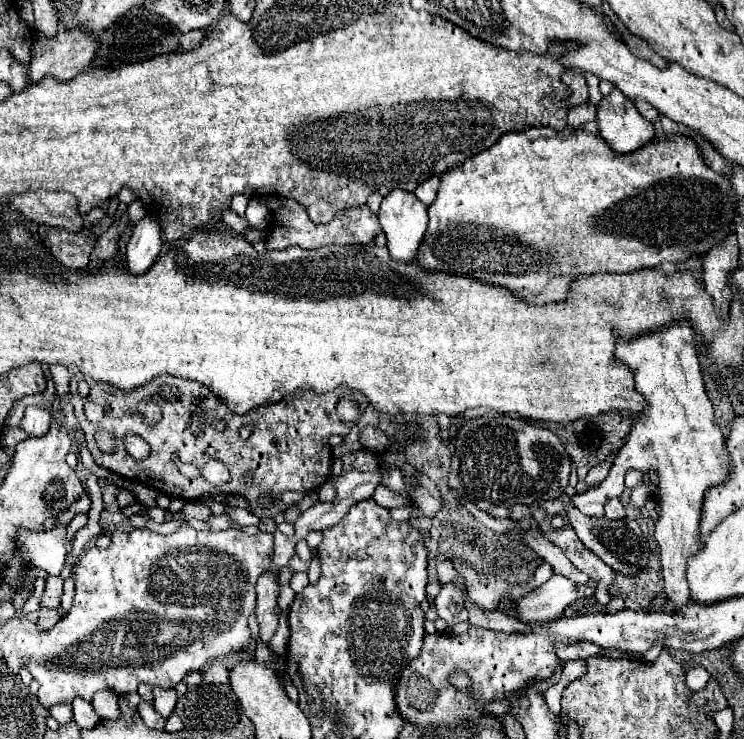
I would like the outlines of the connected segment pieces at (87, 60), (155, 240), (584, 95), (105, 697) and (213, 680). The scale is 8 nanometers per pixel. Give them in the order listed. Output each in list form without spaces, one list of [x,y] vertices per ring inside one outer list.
[[[74,28],[74,30],[66,30],[66,32],[58,32],[56,36],[48,38],[48,36],[38,36],[32,44],[32,62],[28,66],[28,74],[32,82],[40,82],[44,76],[54,76],[56,80],[68,82],[72,80],[76,74],[86,72],[94,58],[96,58],[96,50],[98,50],[98,38],[90,36],[88,32],[84,32],[82,28]]]
[[[149,214],[134,227],[134,234],[128,242],[126,262],[132,274],[144,274],[156,260],[162,250],[162,226],[160,222]]]
[[[568,70],[568,72],[564,72],[562,82],[570,88],[568,108],[578,106],[578,104],[582,104],[582,102],[588,100],[588,84],[586,84],[586,80],[584,80],[584,74],[574,72],[574,70]]]
[[[112,690],[96,692],[92,698],[92,708],[102,720],[114,720],[114,716],[118,716],[118,696]]]
[[[212,664],[204,670],[204,682],[206,684],[228,684],[228,670],[220,664]]]

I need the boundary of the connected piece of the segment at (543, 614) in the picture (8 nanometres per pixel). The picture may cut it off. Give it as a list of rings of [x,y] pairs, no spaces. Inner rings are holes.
[[[554,574],[548,582],[520,598],[510,616],[522,622],[548,622],[560,618],[572,602],[592,596],[594,592],[596,584],[586,584],[580,588],[580,584]]]

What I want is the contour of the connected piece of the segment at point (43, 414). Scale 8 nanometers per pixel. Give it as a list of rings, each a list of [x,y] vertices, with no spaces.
[[[28,406],[26,414],[20,422],[20,428],[28,434],[28,436],[44,436],[50,428],[50,420],[52,420],[52,412],[46,408],[38,408],[38,406]]]

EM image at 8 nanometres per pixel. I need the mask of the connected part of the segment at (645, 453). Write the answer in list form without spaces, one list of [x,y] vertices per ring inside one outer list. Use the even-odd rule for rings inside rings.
[[[678,320],[672,324],[666,324],[662,328],[656,328],[652,332],[642,332],[632,340],[622,340],[620,336],[616,338],[616,352],[614,356],[626,364],[636,380],[636,390],[644,396],[646,406],[640,412],[628,442],[620,448],[614,466],[610,468],[608,478],[572,498],[574,506],[586,514],[586,516],[604,516],[604,502],[610,498],[618,498],[620,490],[624,488],[624,474],[628,468],[640,470],[642,474],[648,474],[654,470],[658,474],[658,498],[660,498],[660,516],[654,528],[654,538],[660,546],[660,564],[662,564],[662,576],[664,576],[664,592],[668,600],[680,608],[682,604],[690,602],[690,590],[686,584],[686,560],[694,556],[702,548],[698,540],[698,524],[702,516],[702,500],[708,488],[722,484],[722,480],[728,476],[728,452],[724,446],[724,436],[714,420],[714,410],[712,404],[706,396],[704,390],[704,380],[700,374],[700,364],[696,356],[696,340],[694,340],[694,330],[690,322]]]

